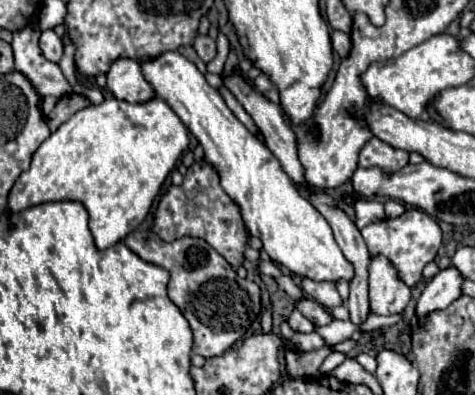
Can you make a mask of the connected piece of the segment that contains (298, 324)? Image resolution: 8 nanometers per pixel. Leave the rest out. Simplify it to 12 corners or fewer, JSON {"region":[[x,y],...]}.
{"region":[[293,310],[287,322],[295,332],[315,332],[299,310]]}

